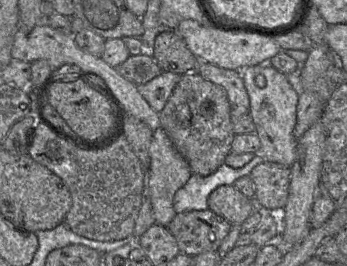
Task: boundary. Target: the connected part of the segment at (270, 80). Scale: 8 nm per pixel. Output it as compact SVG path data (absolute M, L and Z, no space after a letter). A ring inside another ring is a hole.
M268 63L247 66L241 71L241 75L250 100L249 112L255 125L255 133L261 141L260 154L264 160L290 168L296 159L297 139L294 136L294 128L299 100L298 86L293 77ZM258 75L265 79L263 86L256 83Z

